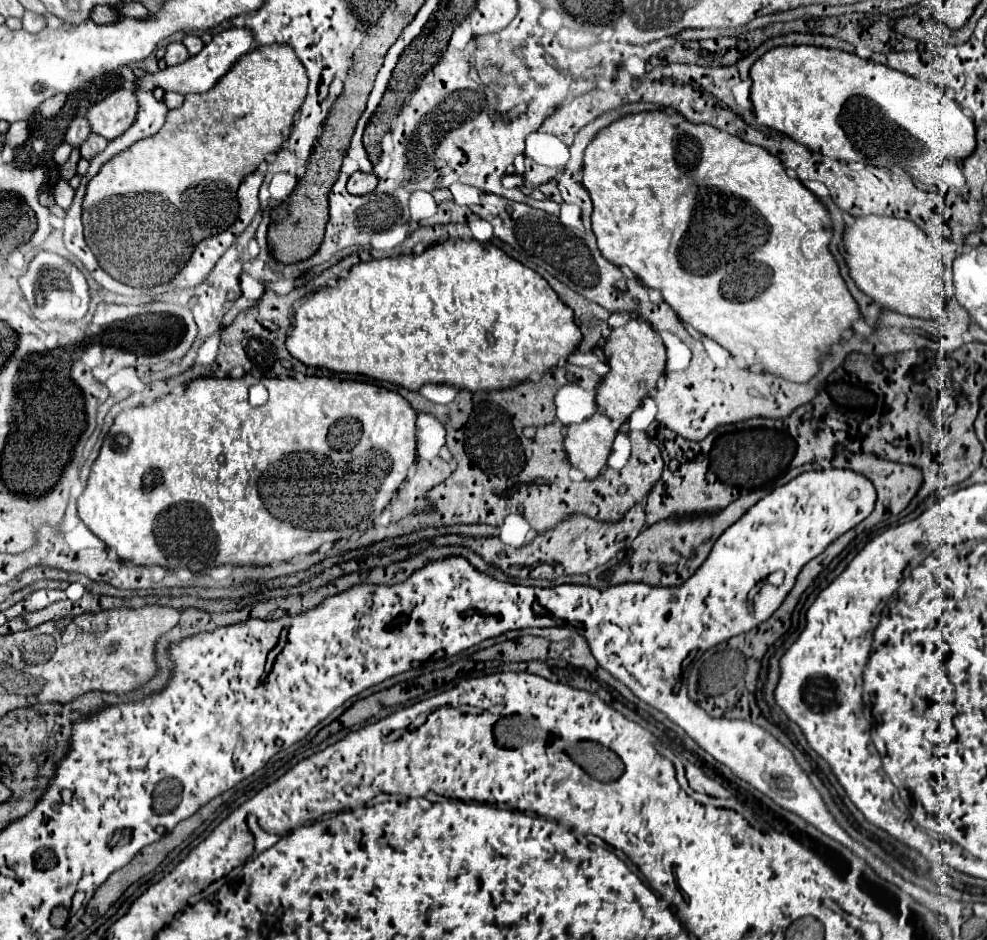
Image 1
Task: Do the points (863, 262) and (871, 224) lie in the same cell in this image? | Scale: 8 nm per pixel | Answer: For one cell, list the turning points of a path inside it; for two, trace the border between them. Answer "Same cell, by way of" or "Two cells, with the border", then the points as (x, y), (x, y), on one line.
Same cell, by way of (870, 244)

